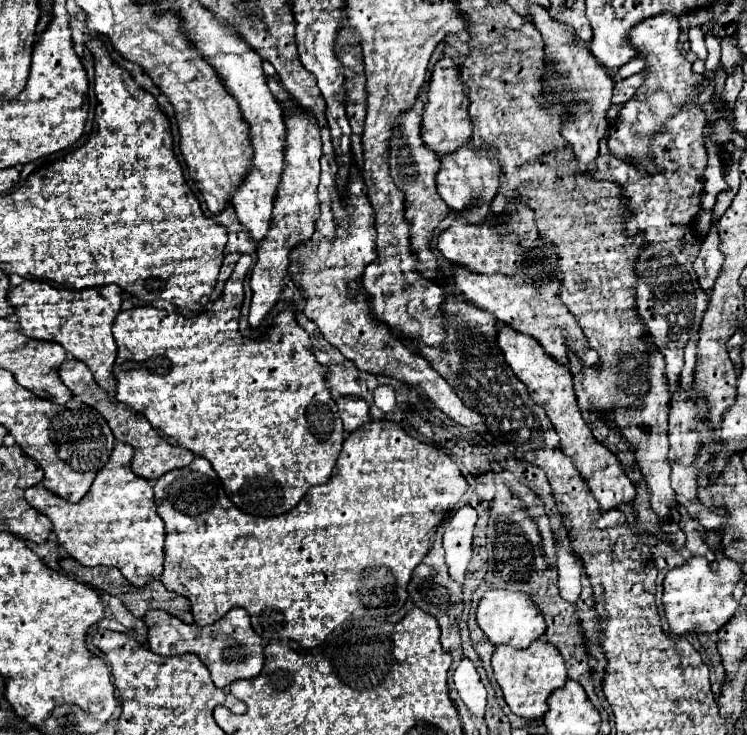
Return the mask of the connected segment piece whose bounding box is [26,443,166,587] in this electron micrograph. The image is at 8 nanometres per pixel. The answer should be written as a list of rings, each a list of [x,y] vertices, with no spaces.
[[[116,443],[108,465],[100,469],[90,493],[80,503],[68,503],[42,485],[26,491],[26,501],[52,519],[58,545],[78,563],[96,567],[118,567],[136,587],[158,579],[164,565],[164,521],[156,513],[152,483],[134,475],[130,469],[134,449],[128,443]]]

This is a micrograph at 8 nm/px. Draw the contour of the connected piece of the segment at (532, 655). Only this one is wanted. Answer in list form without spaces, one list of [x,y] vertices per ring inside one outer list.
[[[534,641],[526,649],[496,647],[492,655],[492,669],[510,711],[524,719],[542,717],[548,711],[548,705],[546,705],[548,695],[554,689],[560,689],[568,679],[564,659],[560,657],[558,649],[548,641]]]

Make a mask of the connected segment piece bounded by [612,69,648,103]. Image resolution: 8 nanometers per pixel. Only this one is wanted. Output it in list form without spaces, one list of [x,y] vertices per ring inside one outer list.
[[[646,69],[640,71],[640,73],[636,73],[636,75],[632,75],[632,77],[628,77],[628,79],[618,81],[618,83],[614,85],[612,103],[626,103],[626,101],[636,93],[636,89],[642,85],[644,77],[648,77],[648,71],[646,71]]]

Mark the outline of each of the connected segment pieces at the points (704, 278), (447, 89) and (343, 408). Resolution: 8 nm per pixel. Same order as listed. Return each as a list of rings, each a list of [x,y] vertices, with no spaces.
[[[718,221],[710,227],[708,235],[702,239],[700,255],[694,261],[694,269],[700,277],[700,285],[702,285],[702,289],[706,289],[706,293],[712,289],[714,279],[718,277],[722,261],[724,261],[724,255],[720,253],[720,235],[718,235],[716,225],[718,225]]]
[[[442,57],[432,71],[430,87],[428,87],[428,103],[424,107],[422,117],[422,141],[442,157],[464,145],[472,137],[472,125],[468,117],[468,89],[464,89],[464,81],[460,81],[458,65],[450,57]]]
[[[338,397],[336,403],[338,403],[338,413],[340,413],[340,419],[342,419],[342,423],[344,423],[344,429],[346,429],[348,433],[356,431],[360,425],[364,425],[364,423],[370,421],[368,405],[366,405],[362,399]]]

